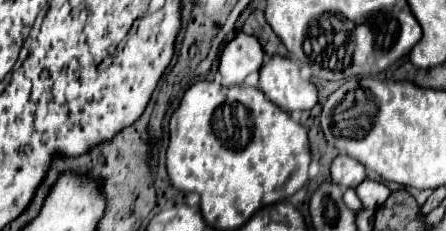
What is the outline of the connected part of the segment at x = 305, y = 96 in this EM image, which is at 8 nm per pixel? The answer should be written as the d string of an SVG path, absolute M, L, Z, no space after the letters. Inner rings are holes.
M272 56L260 70L260 90L286 112L310 110L318 102L316 86L302 80L300 68L290 58Z

